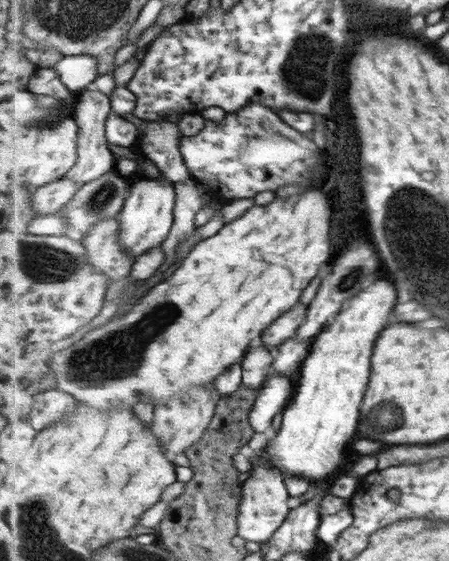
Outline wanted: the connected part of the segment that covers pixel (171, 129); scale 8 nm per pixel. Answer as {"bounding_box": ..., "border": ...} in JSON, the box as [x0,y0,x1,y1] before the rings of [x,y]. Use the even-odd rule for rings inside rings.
{"bounding_box":[138,121,194,182],"border":[[[147,121],[147,127],[141,132],[138,140],[138,148],[164,176],[172,182],[182,182],[186,179],[194,178],[189,166],[185,163],[185,158],[181,151],[182,130],[178,128],[178,123],[166,121]]]}

